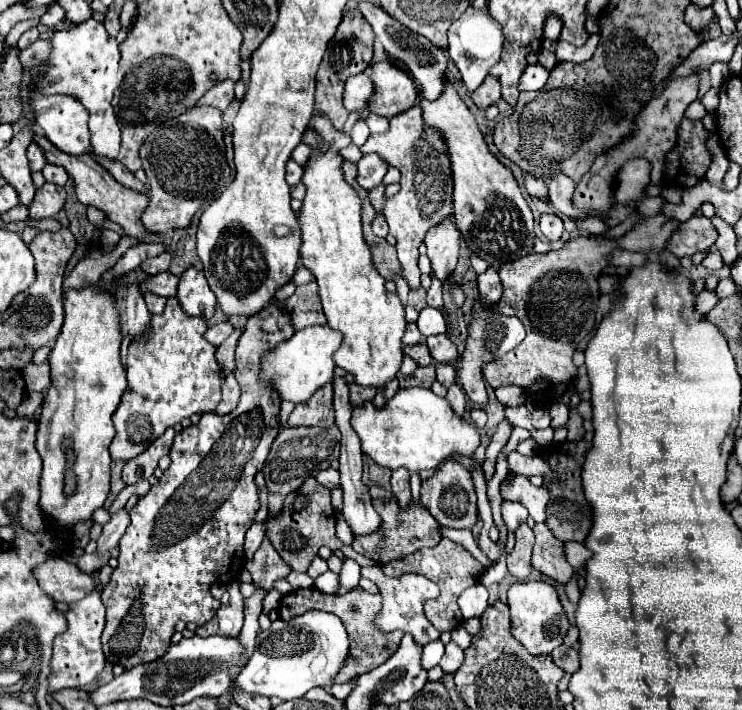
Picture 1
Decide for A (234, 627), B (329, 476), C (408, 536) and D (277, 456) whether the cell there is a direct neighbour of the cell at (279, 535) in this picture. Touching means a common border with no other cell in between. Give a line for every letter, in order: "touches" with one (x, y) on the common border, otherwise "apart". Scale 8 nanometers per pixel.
A: apart
B: touches (321, 484)
C: touches (360, 552)
D: touches (290, 493)

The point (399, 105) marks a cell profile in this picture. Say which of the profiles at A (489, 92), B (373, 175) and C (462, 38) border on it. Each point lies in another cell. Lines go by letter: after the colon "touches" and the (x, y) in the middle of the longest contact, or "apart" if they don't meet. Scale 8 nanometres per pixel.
A: apart
B: apart
C: apart

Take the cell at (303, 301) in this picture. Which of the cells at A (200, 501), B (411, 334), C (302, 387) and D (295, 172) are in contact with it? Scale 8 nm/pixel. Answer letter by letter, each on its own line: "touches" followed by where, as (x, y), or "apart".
A: touches (289, 316)
B: apart
C: touches (310, 325)
D: apart

